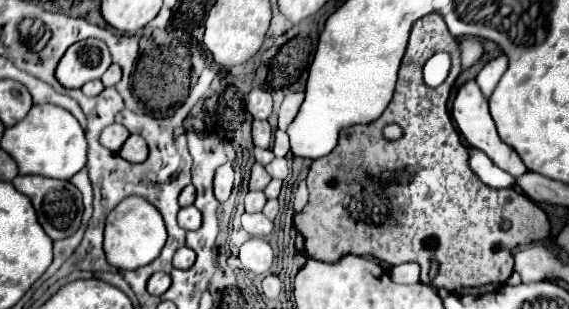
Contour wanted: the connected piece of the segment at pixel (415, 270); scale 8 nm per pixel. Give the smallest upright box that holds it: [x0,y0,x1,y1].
[391,263,419,283]

